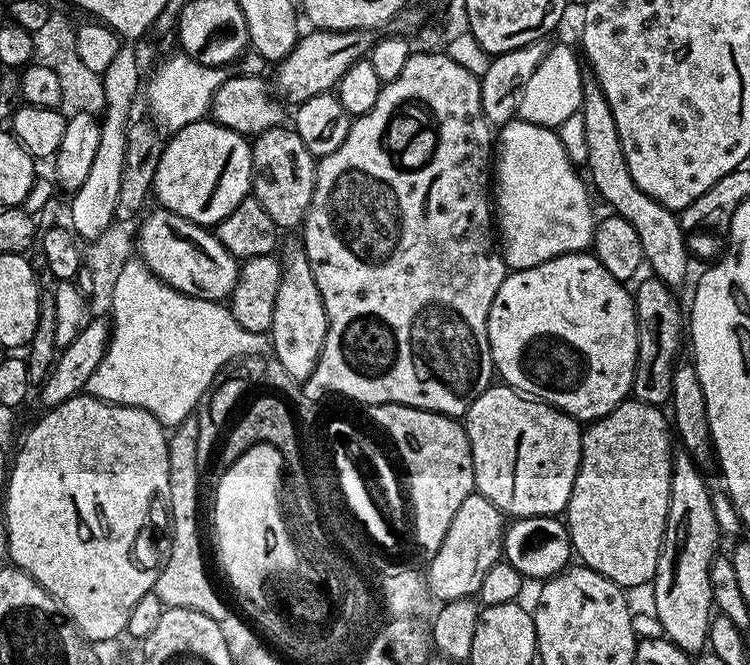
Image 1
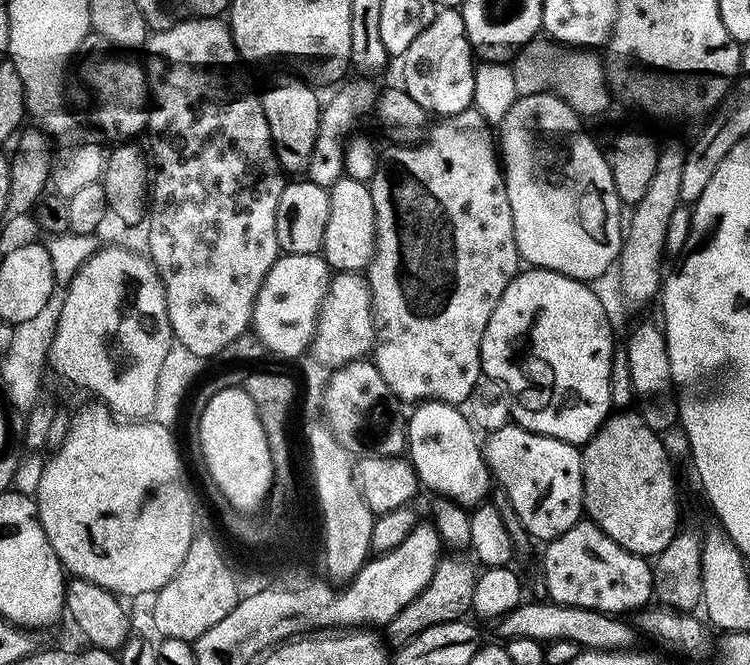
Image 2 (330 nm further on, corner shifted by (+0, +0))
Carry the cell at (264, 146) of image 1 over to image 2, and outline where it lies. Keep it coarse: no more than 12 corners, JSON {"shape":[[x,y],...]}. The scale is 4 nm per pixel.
{"shape":[[347,174],[328,188],[322,255],[363,273],[376,252],[372,189]]}

